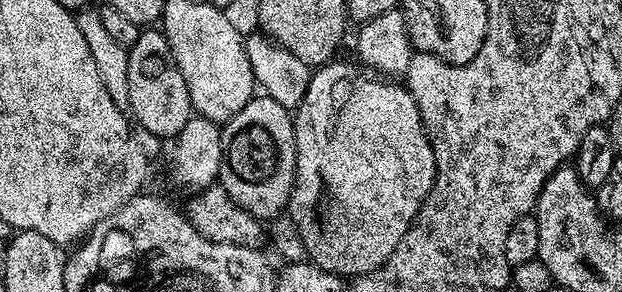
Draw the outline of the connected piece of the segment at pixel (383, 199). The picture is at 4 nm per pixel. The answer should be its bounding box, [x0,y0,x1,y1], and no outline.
[295,59,437,275]

